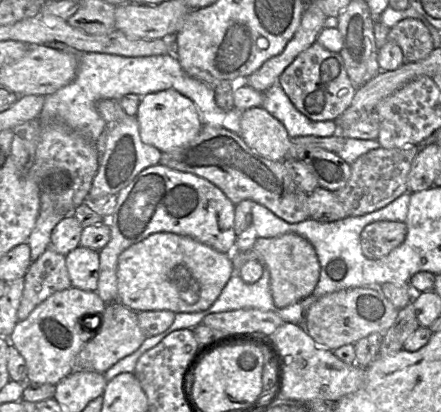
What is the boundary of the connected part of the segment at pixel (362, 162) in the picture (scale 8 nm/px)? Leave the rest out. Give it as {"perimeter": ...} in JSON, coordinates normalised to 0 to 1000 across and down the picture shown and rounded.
{"perimeter":[[[946,354],[893,362],[859,357],[812,381],[794,400],[796,425],[785,449],[755,466],[782,502],[789,524],[819,524],[866,507],[925,466],[923,430],[948,369]]]}

